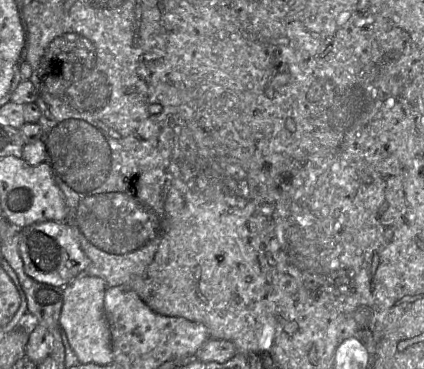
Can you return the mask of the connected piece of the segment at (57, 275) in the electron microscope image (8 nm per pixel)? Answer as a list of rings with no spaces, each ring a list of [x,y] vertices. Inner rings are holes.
[[[39,222],[20,230],[19,254],[26,274],[36,282],[64,288],[89,266],[90,260],[83,252],[72,228],[64,222]]]

